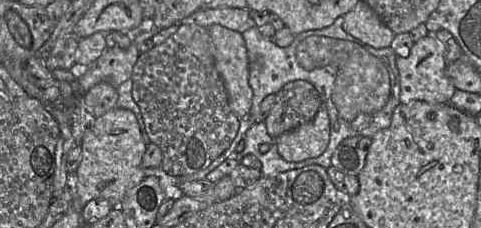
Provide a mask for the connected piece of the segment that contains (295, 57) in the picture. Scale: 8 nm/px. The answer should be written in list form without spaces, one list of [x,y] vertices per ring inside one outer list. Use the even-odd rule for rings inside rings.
[[[339,16],[328,27],[304,31],[296,35],[288,47],[279,47],[273,41],[265,39],[256,26],[243,32],[248,57],[249,85],[253,90],[251,109],[240,119],[237,135],[231,145],[205,169],[179,177],[176,186],[179,187],[184,181],[206,178],[222,162],[231,158],[243,137],[243,156],[255,156],[262,164],[262,176],[273,177],[308,165],[320,165],[327,169],[331,166],[331,157],[342,140],[353,136],[372,138],[378,131],[387,128],[391,124],[394,109],[400,104],[400,76],[395,51],[390,46],[374,48],[363,43],[346,33],[343,23],[344,16]],[[295,80],[308,81],[319,92],[328,111],[330,140],[320,156],[288,162],[280,156],[275,139],[267,132],[265,122],[255,122],[263,99],[269,94],[277,94],[285,84]]]

